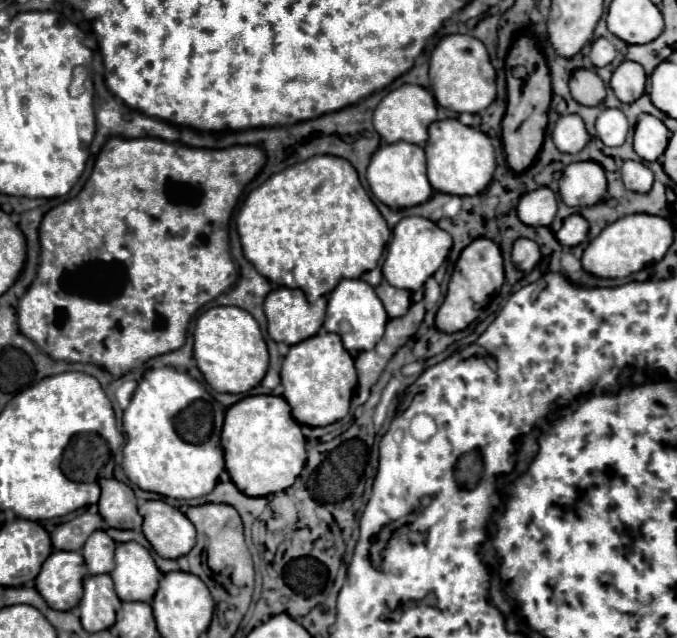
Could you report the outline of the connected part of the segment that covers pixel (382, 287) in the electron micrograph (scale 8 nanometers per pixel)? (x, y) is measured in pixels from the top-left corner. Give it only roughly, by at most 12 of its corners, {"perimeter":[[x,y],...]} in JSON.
{"perimeter":[[385,280],[375,292],[389,318],[403,316],[411,306],[411,292]]}

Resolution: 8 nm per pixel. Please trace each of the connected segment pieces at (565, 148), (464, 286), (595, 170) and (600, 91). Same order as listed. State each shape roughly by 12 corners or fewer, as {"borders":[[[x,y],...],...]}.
{"borders":[[[579,114],[559,116],[551,136],[561,152],[579,152],[591,138]],[[473,240],[455,264],[437,328],[457,332],[503,284],[503,258]],[[593,160],[569,164],[559,180],[563,202],[599,202],[605,170]],[[579,68],[569,80],[571,96],[583,106],[605,98],[595,70]]]}

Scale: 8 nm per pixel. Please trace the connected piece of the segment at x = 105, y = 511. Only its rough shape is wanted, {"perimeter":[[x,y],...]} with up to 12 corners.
{"perimeter":[[101,478],[99,514],[119,530],[139,526],[133,490]]}

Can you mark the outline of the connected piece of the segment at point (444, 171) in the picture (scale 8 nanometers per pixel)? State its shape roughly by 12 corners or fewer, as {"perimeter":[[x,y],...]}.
{"perimeter":[[437,120],[425,144],[437,192],[475,196],[495,172],[487,134]]}

